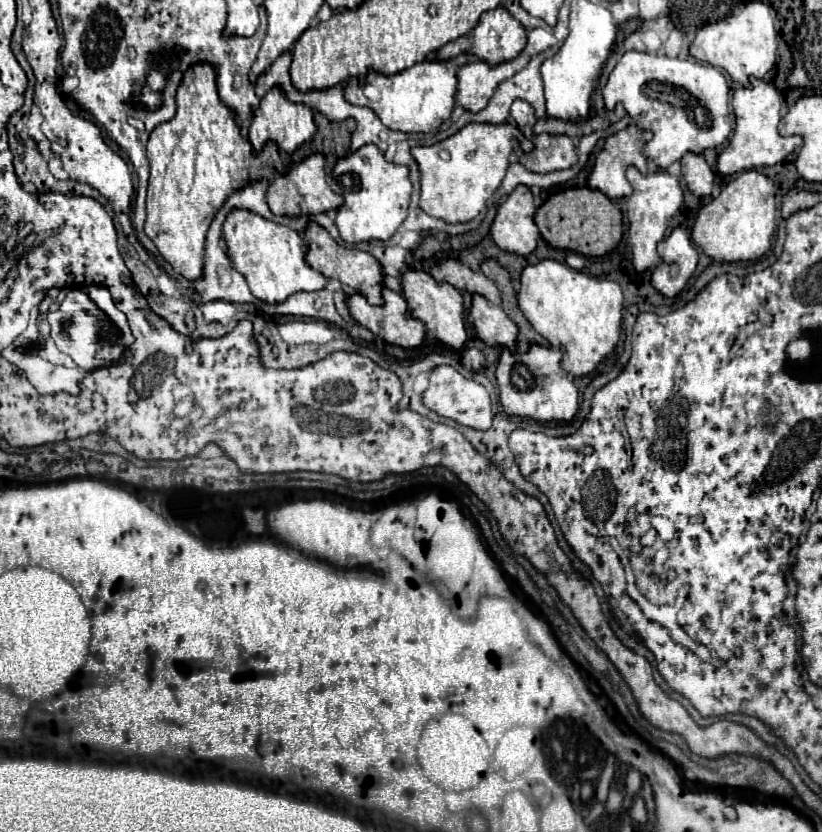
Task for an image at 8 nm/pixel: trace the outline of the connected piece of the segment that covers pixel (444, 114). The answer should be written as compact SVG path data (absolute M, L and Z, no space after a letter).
M458 55L446 61L422 61L390 77L370 71L363 86L358 79L348 79L344 97L352 105L372 109L388 129L404 133L432 133L450 117L454 109L456 71L466 61L468 55Z

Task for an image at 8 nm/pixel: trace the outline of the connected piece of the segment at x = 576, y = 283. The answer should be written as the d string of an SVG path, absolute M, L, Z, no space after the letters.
M544 259L528 265L520 277L518 305L530 325L550 343L564 349L562 369L574 377L594 373L608 359L618 341L622 327L624 297L617 282L592 277L583 271L570 269L564 263Z

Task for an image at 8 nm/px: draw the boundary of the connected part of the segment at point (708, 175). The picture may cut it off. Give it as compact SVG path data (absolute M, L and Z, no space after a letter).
M686 153L682 157L682 177L686 187L696 197L708 197L714 187L714 173L700 155Z

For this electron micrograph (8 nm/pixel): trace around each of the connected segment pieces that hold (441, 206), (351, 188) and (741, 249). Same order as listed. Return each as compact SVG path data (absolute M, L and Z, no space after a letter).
M470 123L456 135L430 145L414 147L412 157L418 161L422 173L422 195L420 209L430 217L448 223L468 223L484 207L486 201L500 187L504 173L510 165L512 141L520 139L520 131L514 125L490 125L490 123Z
M364 145L356 153L340 159L332 171L330 187L344 197L344 205L336 213L336 225L348 245L372 239L388 241L406 219L412 193L408 167L388 163L376 145Z
M744 171L736 175L720 191L716 199L698 211L696 223L692 227L692 241L708 257L716 261L754 261L760 259L770 247L776 231L776 199L772 181L756 171Z

